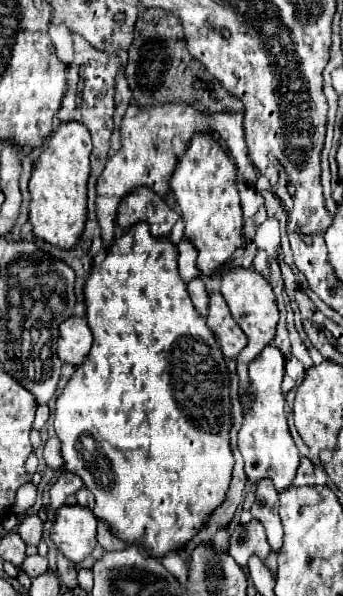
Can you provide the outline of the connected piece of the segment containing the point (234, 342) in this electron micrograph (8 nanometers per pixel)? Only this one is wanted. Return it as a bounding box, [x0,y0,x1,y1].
[207,293,247,359]

